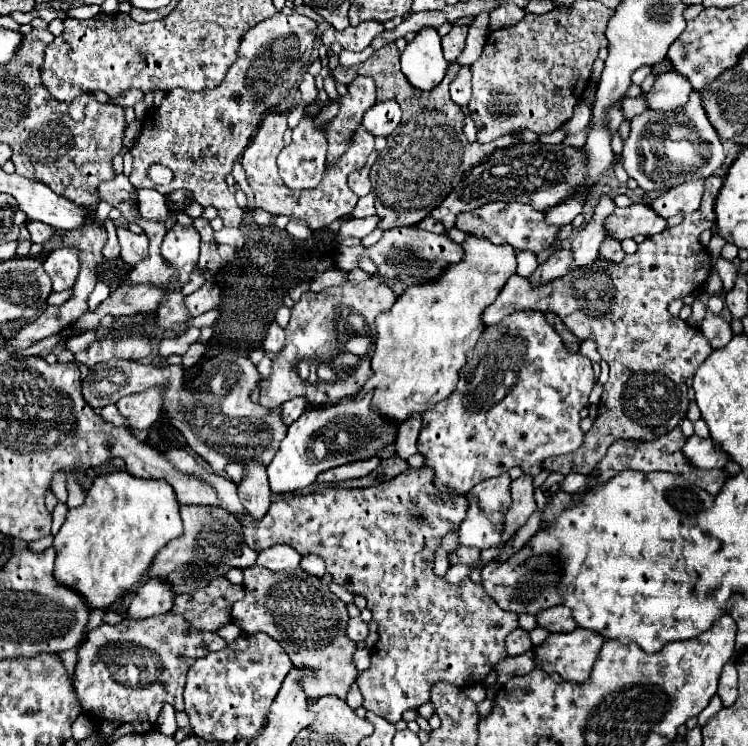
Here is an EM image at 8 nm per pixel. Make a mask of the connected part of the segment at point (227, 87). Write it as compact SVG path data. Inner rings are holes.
M277 12L245 32L237 50L237 60L229 66L225 80L217 88L201 92L181 88L167 92L163 102L143 118L139 140L129 150L133 156L131 184L139 190L155 188L165 196L175 190L187 190L203 208L217 208L225 226L239 228L245 222L243 210L229 192L225 178L247 148L255 128L259 128L259 124L255 126L251 122L263 122L263 116L275 110L275 106L289 96L291 88L295 88L299 72L309 62L311 52L307 50L313 48L315 36L315 20L297 12L291 16ZM243 122L249 122L249 132ZM151 164L167 166L173 172L173 180L167 186L153 184L147 176Z

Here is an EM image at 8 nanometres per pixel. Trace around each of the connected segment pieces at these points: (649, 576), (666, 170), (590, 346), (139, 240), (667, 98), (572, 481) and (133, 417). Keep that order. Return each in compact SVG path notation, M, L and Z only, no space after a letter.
M621 470L609 482L585 494L575 494L573 504L567 506L553 522L541 524L527 544L535 556L549 554L559 562L563 576L559 582L559 594L563 598L563 606L571 608L571 616L579 628L597 632L605 640L617 640L621 644L635 642L643 652L655 654L667 642L699 636L725 614L727 600L721 594L709 596L703 590L695 590L691 586L691 580L695 578L687 578L687 574L695 576L695 570L687 566L687 558L695 558L695 554L699 554L697 544L711 542L711 552L719 548L719 540L703 534L699 528L699 514L709 510L713 500L715 498L699 486L691 486L689 482L685 484L679 474Z
M651 110L631 120L631 134L623 146L625 172L639 184L657 184L657 190L669 190L687 180L705 180L723 162L723 144L711 122L657 122Z
M583 340L583 342L579 344L579 352L581 352L583 356L587 356L591 362L599 362L599 360L601 360L601 356L599 356L599 352L597 352L597 344L595 344L593 340Z
M117 226L117 238L119 238L119 244L121 244L121 258L127 264L135 266L135 264L139 264L141 260L147 258L149 242L147 242L145 234L133 234L129 228Z
M665 72L657 76L653 88L645 94L647 108L659 110L659 112L681 108L687 104L691 92L693 92L693 86L681 74Z
M572 472L564 478L560 487L567 493L575 493L584 489L588 483L588 475Z
M157 386L143 394L125 396L117 400L115 406L133 430L147 430L149 426L153 426L159 420L161 394L163 394L163 388Z

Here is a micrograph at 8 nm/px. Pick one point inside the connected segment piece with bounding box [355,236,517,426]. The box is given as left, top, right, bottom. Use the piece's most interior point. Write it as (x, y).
(421, 343)

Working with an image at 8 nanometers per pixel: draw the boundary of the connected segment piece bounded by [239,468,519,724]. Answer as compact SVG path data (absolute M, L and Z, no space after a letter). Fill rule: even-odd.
M419 468L369 488L337 488L307 496L279 498L271 502L261 522L247 514L239 514L239 522L251 550L259 552L275 544L287 544L299 554L319 554L333 582L345 586L355 596L367 598L367 608L373 612L373 620L379 622L379 640L371 652L371 666L357 676L357 686L363 694L363 708L395 724L405 710L417 710L421 704L429 702L429 690L439 680L463 688L483 682L491 666L507 656L503 638L519 626L517 614L503 612L479 584L465 580L461 586L449 586L443 578L433 574L435 548L447 532L459 528L465 514L467 496L447 498L439 494L439 490L431 486L429 470Z

